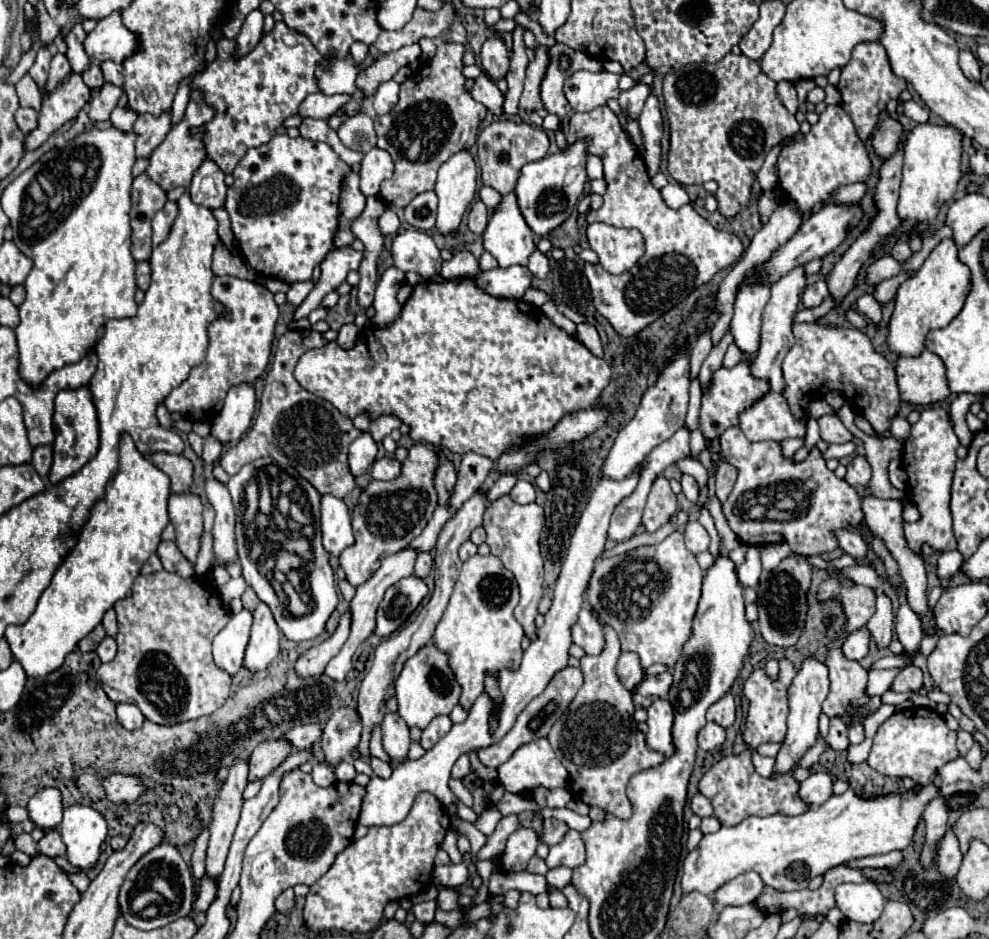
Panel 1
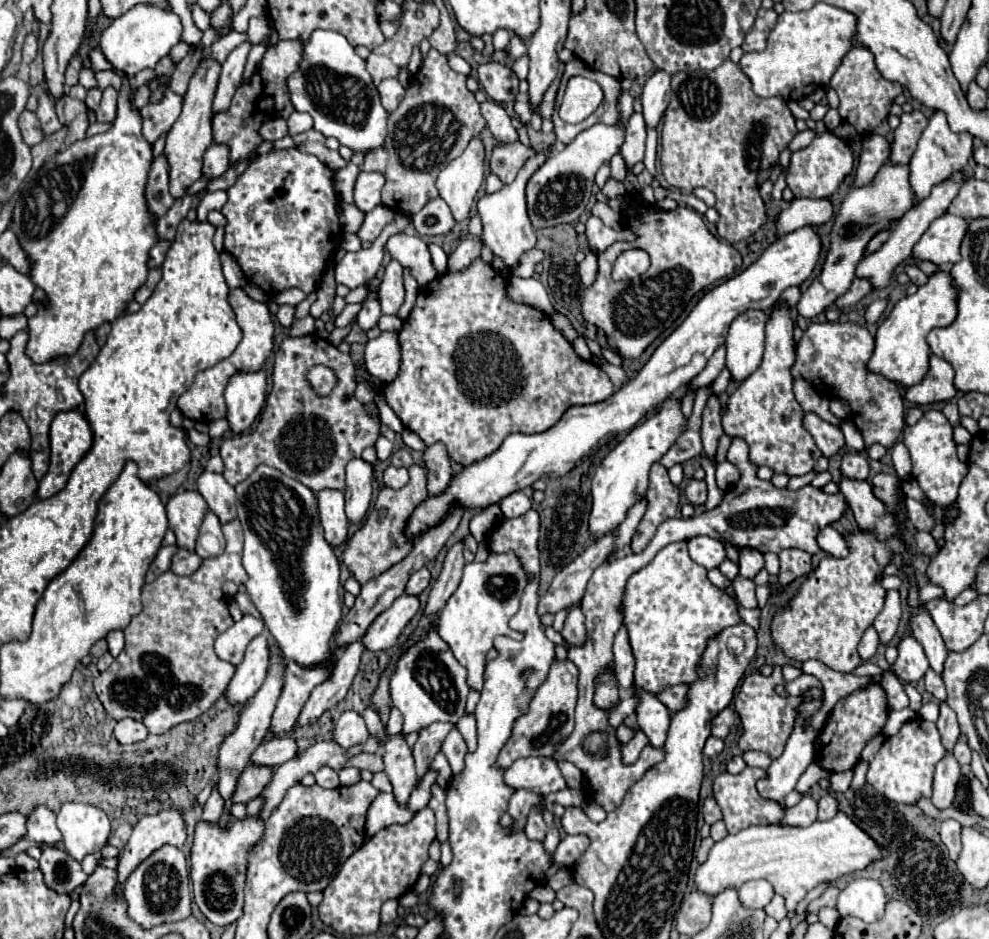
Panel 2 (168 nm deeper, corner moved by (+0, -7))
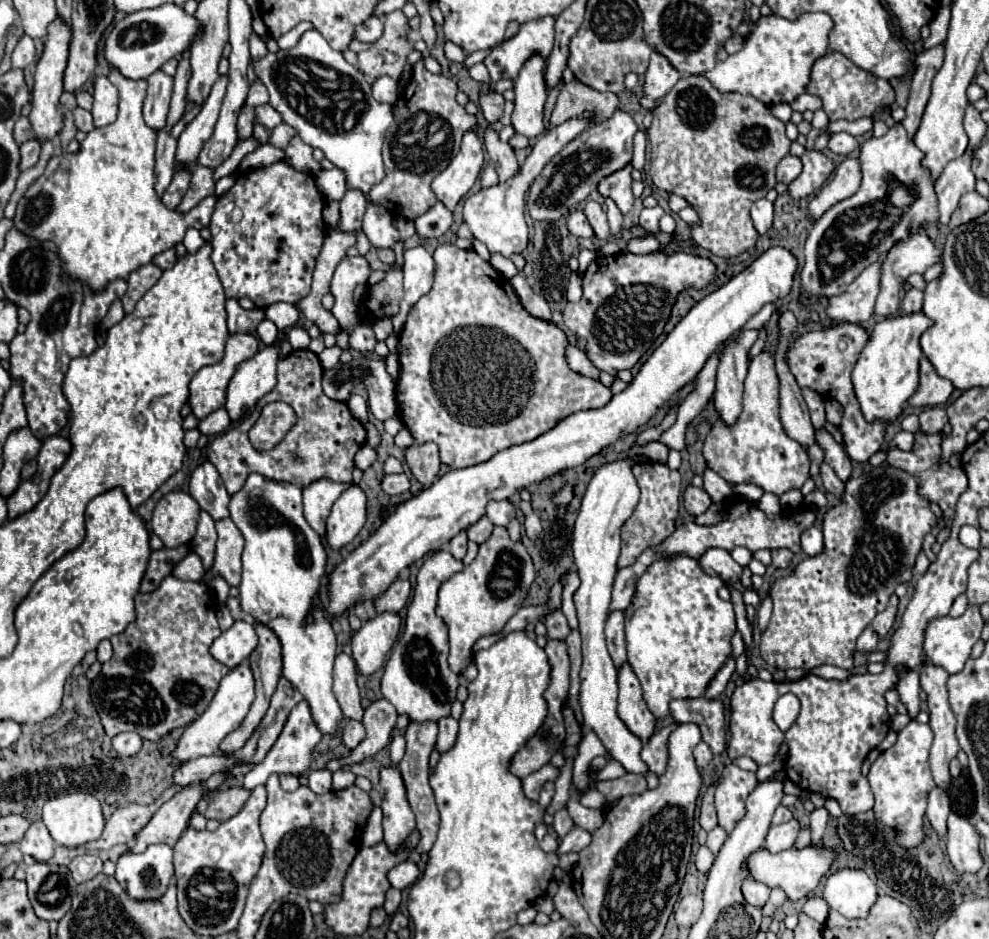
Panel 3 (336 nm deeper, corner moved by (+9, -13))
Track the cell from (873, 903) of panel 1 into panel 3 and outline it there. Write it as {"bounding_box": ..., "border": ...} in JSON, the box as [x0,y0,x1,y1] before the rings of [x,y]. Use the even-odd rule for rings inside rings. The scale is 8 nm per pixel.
{"bounding_box":[824,869,876,919],"border":[[[840,869],[824,887],[824,901],[846,919],[866,919],[876,903],[876,885],[864,871]]]}

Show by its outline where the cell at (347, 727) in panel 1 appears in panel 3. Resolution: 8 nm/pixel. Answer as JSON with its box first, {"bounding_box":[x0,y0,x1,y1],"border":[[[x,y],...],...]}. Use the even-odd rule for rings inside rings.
{"bounding_box":[342,721,366,749],"border":[[[348,721],[342,729],[342,743],[348,747],[348,749],[354,749],[362,739],[364,739],[366,731],[364,731],[364,725],[360,721]]]}

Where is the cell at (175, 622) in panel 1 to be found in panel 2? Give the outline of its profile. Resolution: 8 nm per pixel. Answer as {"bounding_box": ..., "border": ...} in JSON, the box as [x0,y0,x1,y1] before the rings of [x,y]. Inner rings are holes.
{"bounding_box":[95,519,247,735],"border":[[[237,519],[223,525],[223,535],[227,539],[227,547],[219,557],[205,559],[199,571],[189,577],[179,577],[171,571],[159,575],[153,583],[143,587],[143,611],[131,619],[131,623],[123,629],[125,633],[125,649],[115,657],[115,661],[95,679],[95,691],[105,711],[115,719],[131,717],[135,721],[145,723],[153,729],[155,735],[163,735],[179,723],[195,721],[201,713],[205,713],[227,689],[235,667],[223,659],[219,659],[213,651],[213,641],[217,635],[233,625],[229,615],[225,595],[221,585],[227,579],[247,581],[247,573],[243,569],[243,529]]]}

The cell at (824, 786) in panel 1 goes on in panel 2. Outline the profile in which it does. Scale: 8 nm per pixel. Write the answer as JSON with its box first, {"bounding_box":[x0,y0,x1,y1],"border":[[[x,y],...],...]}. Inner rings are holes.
{"bounding_box":[779,795,817,827],"border":[[[803,795],[803,799],[785,811],[783,819],[779,825],[791,825],[791,827],[807,827],[811,823],[817,821],[817,803],[809,797],[809,795]]]}

